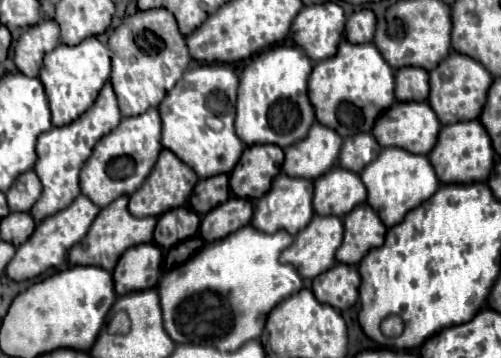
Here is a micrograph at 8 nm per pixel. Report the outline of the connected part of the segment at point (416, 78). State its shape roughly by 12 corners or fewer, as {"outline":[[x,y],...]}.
{"outline":[[398,69],[396,99],[426,101],[428,73]]}

